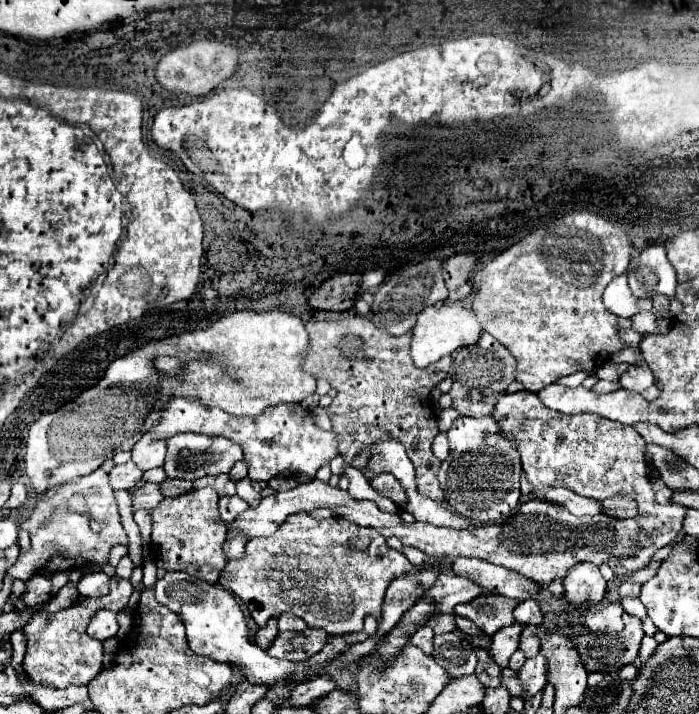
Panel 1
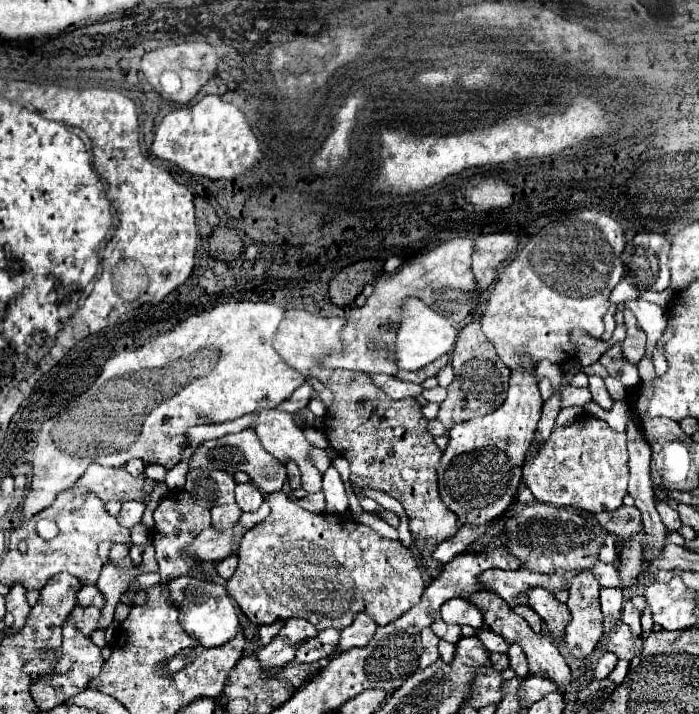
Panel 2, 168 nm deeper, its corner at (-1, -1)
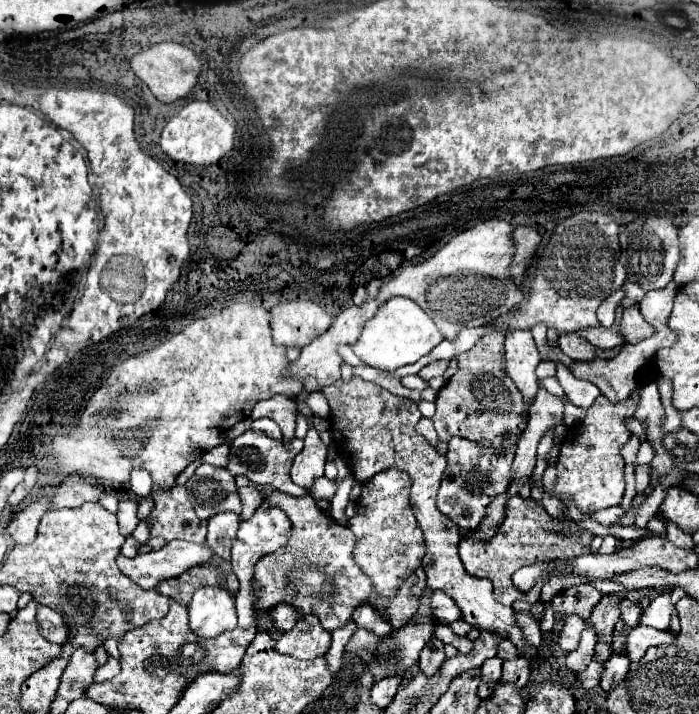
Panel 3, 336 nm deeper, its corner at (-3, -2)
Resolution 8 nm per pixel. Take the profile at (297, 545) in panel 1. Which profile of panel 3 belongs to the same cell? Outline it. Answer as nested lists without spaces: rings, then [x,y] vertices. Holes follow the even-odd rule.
[[[272,491],[266,501],[282,511],[286,511],[292,533],[284,547],[276,553],[268,553],[258,559],[254,567],[254,595],[256,595],[256,611],[264,613],[276,605],[288,603],[296,607],[302,615],[316,615],[320,625],[326,631],[340,629],[352,621],[352,613],[362,603],[372,603],[380,609],[382,617],[398,629],[404,625],[420,605],[420,597],[412,593],[412,587],[418,583],[416,573],[412,571],[402,585],[398,587],[396,595],[390,599],[388,607],[384,605],[384,597],[376,593],[370,577],[356,565],[352,547],[356,545],[356,537],[350,527],[344,527],[332,519],[330,513],[316,507],[312,497],[292,497],[282,491]]]

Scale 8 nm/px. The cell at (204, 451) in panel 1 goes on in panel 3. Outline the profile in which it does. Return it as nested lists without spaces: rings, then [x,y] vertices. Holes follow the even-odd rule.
[[[248,429],[246,433],[242,433],[240,437],[236,437],[230,445],[230,459],[228,459],[228,465],[226,469],[232,473],[232,475],[246,475],[254,485],[270,485],[278,491],[284,491],[292,497],[304,497],[306,495],[306,489],[298,487],[292,483],[290,479],[290,465],[294,461],[294,457],[298,453],[302,453],[302,441],[300,439],[294,439],[292,443],[284,443],[284,441],[274,441],[270,437],[266,437],[262,431],[252,431]]]

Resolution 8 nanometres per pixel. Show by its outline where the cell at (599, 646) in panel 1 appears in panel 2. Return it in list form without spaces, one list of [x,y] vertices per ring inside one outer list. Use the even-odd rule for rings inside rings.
[[[630,600],[624,604],[622,618],[626,618],[626,622],[628,622],[628,626],[630,626],[630,630],[632,630],[634,636],[642,634],[642,628],[640,628],[640,612],[638,612],[638,608]]]

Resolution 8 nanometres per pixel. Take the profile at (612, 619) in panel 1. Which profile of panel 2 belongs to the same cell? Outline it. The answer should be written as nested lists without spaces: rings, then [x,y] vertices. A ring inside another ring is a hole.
[[[618,622],[612,632],[612,638],[606,644],[606,652],[614,652],[618,654],[618,658],[632,660],[634,656],[638,656],[640,650],[642,650],[642,638],[634,638],[630,628],[624,622]]]

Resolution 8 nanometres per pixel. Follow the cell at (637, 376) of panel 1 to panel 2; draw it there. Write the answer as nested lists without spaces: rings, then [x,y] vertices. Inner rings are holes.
[[[624,310],[624,322],[628,326],[626,330],[626,340],[622,342],[624,348],[624,356],[626,360],[630,360],[632,364],[638,364],[644,356],[644,344],[646,344],[646,334],[644,330],[638,326],[638,320],[634,318],[634,314],[630,310]]]

